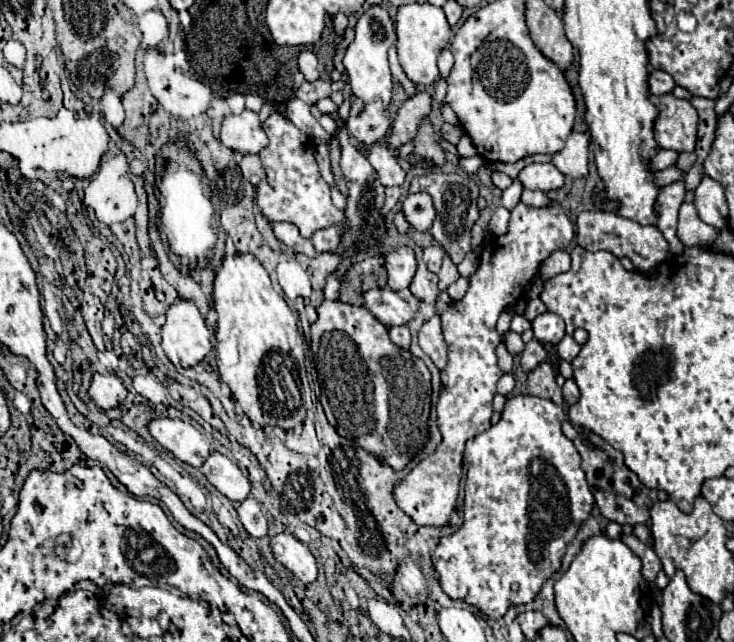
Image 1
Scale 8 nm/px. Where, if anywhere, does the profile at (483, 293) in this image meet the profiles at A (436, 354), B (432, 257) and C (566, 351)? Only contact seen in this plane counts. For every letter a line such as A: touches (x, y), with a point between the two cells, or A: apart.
A: touches (444, 341)
B: apart
C: apart

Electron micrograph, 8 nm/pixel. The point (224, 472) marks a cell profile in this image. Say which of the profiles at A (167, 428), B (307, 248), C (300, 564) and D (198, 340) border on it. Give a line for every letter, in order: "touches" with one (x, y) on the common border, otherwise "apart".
A: touches (206, 459)
B: apart
C: apart
D: apart

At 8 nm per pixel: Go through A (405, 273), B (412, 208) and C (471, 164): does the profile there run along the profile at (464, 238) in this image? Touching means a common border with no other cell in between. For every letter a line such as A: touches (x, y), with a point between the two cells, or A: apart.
A: apart
B: touches (432, 203)
C: touches (468, 174)

